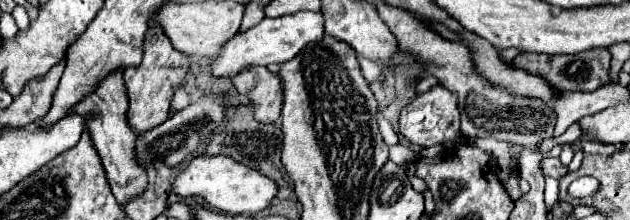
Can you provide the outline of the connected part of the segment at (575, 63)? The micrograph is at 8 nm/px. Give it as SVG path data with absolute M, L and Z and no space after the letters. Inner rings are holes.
M594 48L586 52L578 52L574 56L550 56L550 54L520 54L514 64L518 64L522 70L540 74L548 82L560 88L570 88L570 90L582 90L582 92L592 92L604 84L608 84L608 68L610 68L610 52L608 48Z

